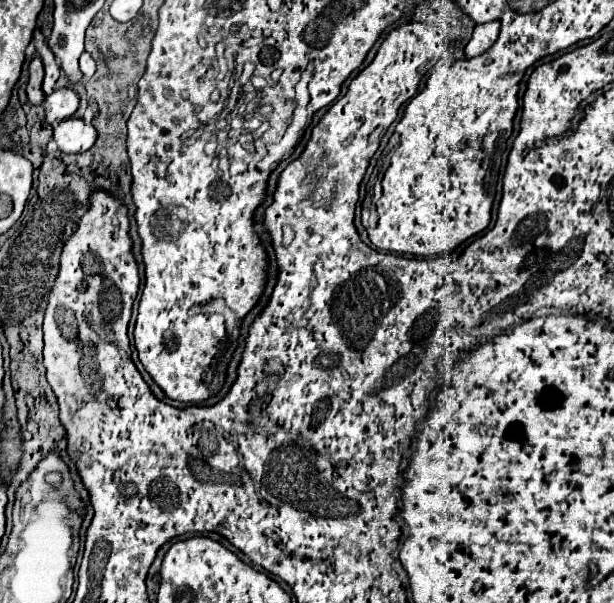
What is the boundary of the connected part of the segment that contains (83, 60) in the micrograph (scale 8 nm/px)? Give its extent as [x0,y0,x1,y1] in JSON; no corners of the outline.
[80,53,96,81]

